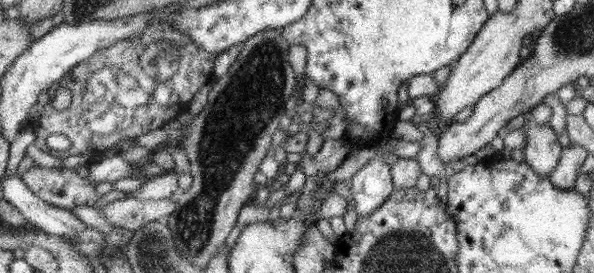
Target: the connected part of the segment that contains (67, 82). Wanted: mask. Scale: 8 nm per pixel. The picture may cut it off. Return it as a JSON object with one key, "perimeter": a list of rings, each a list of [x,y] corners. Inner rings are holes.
{"perimeter":[[[158,22],[148,26],[141,34],[136,34],[116,42],[102,50],[95,51],[85,62],[74,66],[62,79],[53,83],[48,89],[49,101],[44,106],[44,112],[34,129],[35,145],[42,151],[58,157],[80,155],[87,153],[104,154],[104,151],[114,147],[118,141],[126,138],[136,138],[165,126],[172,119],[187,110],[190,100],[200,89],[210,83],[213,67],[219,54],[209,54],[201,50],[185,33],[168,24]],[[59,87],[67,87],[72,93],[71,104],[60,110],[53,106],[55,92]],[[55,133],[66,135],[71,141],[71,148],[65,152],[57,152],[49,148],[46,138]]]}

